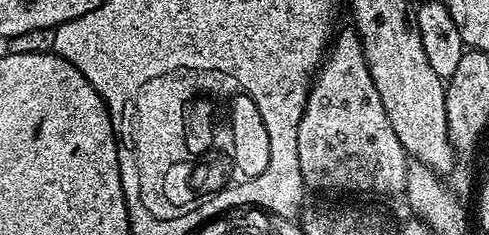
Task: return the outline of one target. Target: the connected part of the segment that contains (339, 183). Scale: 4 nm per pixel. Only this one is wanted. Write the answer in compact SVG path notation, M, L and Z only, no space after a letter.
M351 27L335 33L326 59L316 70L312 86L308 90L308 101L298 124L298 166L302 166L305 189L316 192L361 192L364 196L400 196L406 186L410 157L404 151L386 110L370 70L366 66L360 38Z

